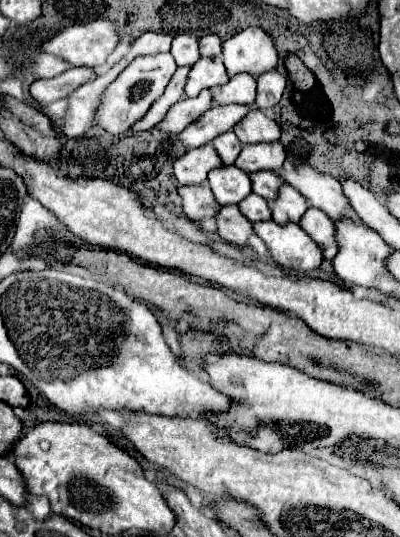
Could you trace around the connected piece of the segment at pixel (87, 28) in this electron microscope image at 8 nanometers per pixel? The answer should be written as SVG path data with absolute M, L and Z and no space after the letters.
M106 18L64 28L42 44L44 52L56 54L72 66L102 66L120 40L118 30Z

